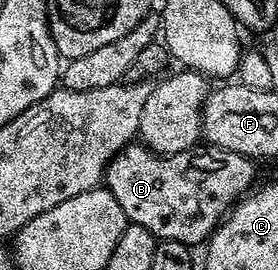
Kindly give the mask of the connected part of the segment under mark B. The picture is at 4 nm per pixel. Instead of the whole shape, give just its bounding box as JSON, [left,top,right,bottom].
[104,142,255,246]

